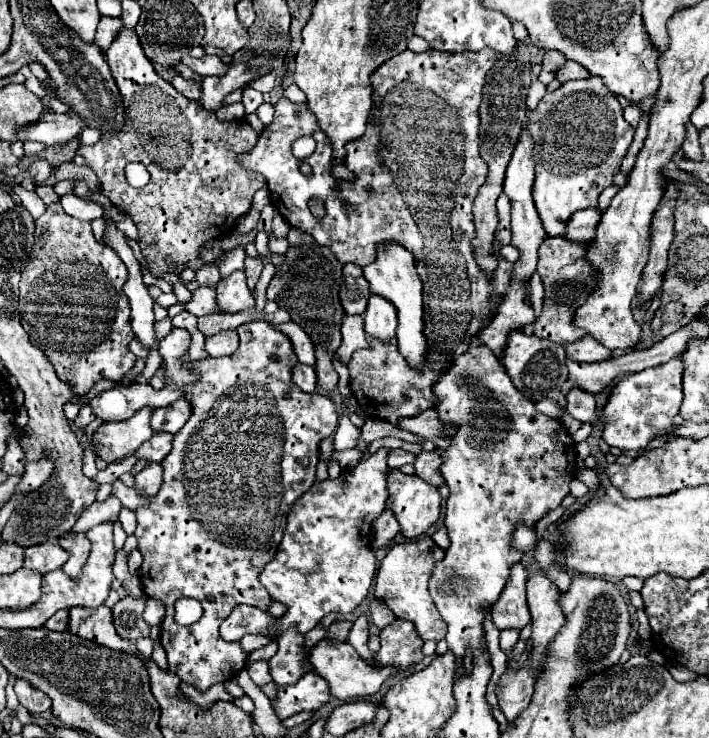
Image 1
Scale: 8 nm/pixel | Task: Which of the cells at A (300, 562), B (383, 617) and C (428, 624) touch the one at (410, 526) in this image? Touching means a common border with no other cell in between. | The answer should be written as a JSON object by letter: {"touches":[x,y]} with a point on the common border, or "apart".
{"A":{"touches":[385,488]},"B":"apart","C":{"touches":[413,538]}}

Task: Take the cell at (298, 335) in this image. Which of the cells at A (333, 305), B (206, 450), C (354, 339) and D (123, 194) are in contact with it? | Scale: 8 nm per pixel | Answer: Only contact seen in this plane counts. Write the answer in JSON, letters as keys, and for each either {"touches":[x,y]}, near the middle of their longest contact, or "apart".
{"A":{"touches":[309,337]},"B":{"touches":[290,341]},"C":"apart","D":"apart"}

